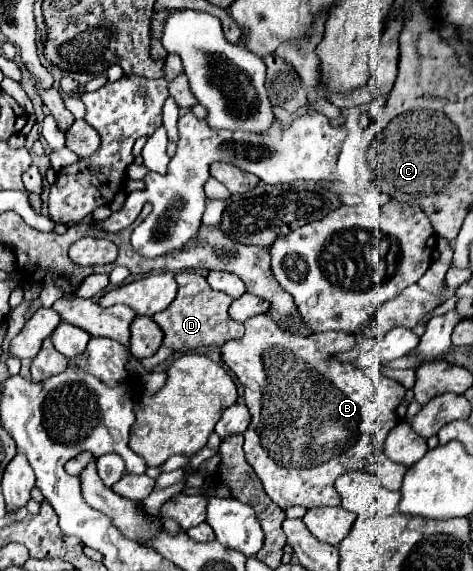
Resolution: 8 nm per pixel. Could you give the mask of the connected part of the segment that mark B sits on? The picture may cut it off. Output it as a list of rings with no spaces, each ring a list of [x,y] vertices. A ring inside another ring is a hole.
[[[268,314],[252,316],[244,322],[244,336],[220,344],[222,362],[236,374],[244,388],[244,402],[250,410],[250,424],[244,432],[244,456],[254,472],[260,476],[266,494],[282,508],[290,506],[338,506],[340,496],[334,490],[334,480],[348,470],[364,470],[380,478],[386,490],[400,490],[406,466],[392,462],[384,454],[384,438],[396,426],[396,408],[402,402],[406,388],[380,376],[368,376],[352,364],[344,364],[334,356],[356,346],[356,336],[344,332],[318,332],[312,336],[298,336],[278,330]]]

